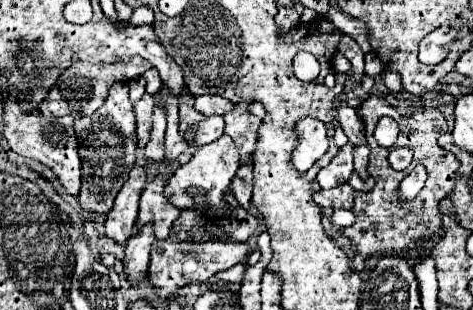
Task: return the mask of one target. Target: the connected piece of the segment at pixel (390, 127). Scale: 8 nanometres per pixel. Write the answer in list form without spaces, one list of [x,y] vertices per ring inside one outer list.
[[[382,117],[376,124],[373,136],[377,142],[386,148],[393,146],[399,135],[398,124],[390,117]]]

